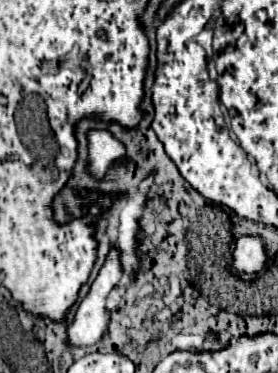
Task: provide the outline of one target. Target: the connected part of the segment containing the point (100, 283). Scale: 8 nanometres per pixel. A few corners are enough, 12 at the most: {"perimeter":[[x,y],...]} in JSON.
{"perimeter":[[110,249],[68,323],[70,347],[96,345],[110,325],[106,299],[122,279]]}

